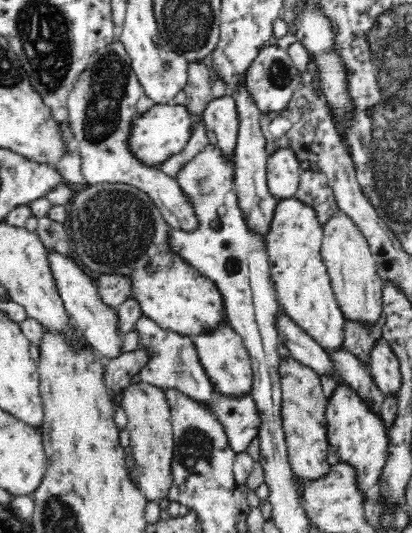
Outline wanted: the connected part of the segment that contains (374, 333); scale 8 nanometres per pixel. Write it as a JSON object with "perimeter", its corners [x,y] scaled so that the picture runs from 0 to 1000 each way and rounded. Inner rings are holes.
{"perimeter":[[[927,587],[922,597],[905,606],[867,604],[864,600],[842,600],[835,610],[835,645],[833,649],[850,657],[857,664],[864,664],[874,675],[883,677],[893,685],[896,694],[896,672],[898,657],[903,649],[913,645],[913,638],[922,638],[930,632],[930,612],[937,604],[937,589]]]}

